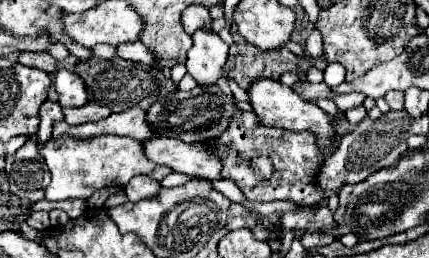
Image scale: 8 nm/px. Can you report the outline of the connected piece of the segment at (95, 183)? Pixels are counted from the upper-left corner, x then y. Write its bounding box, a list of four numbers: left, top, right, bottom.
[40,134,172,200]

